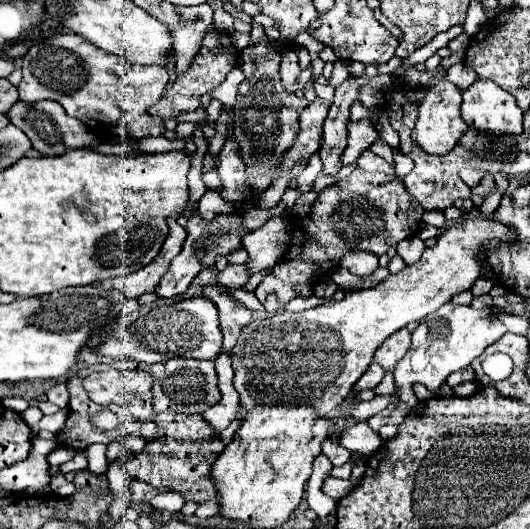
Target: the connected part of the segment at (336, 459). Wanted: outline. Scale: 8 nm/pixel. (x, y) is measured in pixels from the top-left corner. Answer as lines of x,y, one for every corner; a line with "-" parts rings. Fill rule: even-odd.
331,440
323,442
323,454
333,462
333,466
341,466
351,458
351,452
341,444
333,444

